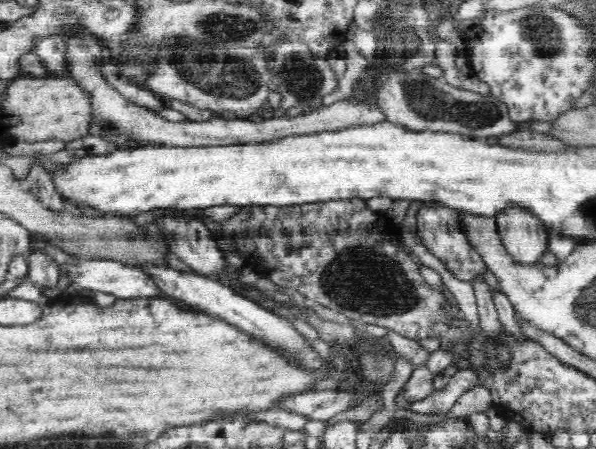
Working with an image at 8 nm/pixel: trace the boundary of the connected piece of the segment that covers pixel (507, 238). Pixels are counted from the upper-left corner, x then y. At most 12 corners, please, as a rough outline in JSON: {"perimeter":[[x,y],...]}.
{"perimeter":[[524,208],[494,217],[506,251],[520,264],[538,264],[549,232]]}

